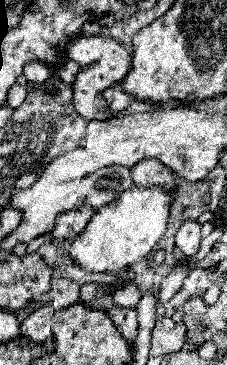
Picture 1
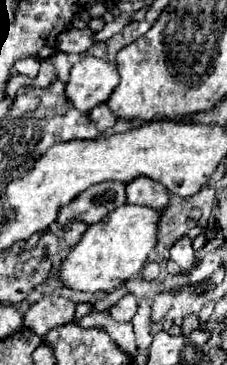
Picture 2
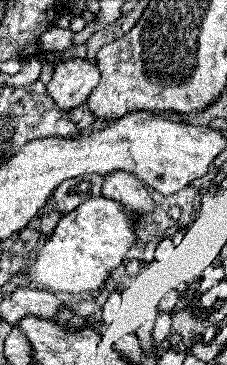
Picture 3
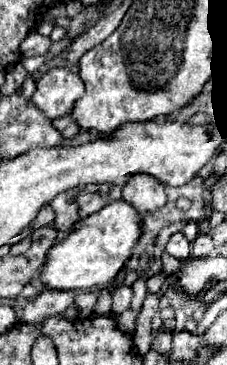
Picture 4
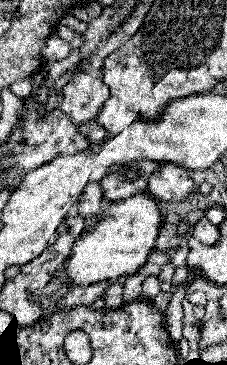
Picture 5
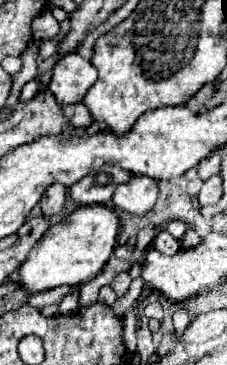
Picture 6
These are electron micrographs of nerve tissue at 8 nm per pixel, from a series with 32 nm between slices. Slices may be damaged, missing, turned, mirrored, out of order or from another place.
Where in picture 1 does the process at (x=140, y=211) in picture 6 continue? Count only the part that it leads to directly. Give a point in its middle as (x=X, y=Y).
(x=149, y=173)

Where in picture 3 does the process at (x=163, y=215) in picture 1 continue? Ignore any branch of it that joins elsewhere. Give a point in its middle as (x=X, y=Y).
(x=83, y=242)

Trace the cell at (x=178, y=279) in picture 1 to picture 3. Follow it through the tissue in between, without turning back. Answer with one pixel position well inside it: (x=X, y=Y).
(x=162, y=330)

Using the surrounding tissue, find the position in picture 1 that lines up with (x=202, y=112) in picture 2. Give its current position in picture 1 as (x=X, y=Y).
(x=214, y=99)

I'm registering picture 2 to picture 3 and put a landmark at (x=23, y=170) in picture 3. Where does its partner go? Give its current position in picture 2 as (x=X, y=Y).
(x=45, y=176)

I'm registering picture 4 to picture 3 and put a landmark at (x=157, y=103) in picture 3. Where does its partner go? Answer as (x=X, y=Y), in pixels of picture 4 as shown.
(x=147, y=110)

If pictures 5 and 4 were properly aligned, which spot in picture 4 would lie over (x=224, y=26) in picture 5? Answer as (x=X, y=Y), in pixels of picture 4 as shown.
(x=186, y=54)

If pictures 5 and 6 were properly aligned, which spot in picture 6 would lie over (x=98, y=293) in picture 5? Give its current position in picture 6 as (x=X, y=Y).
(x=55, y=296)

